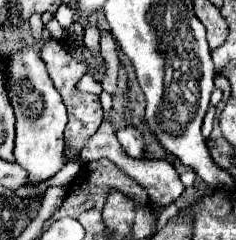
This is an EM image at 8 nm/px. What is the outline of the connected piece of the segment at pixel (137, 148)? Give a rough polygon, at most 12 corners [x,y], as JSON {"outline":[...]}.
{"outline":[[137,128],[117,132],[131,158],[145,158],[145,140]]}

